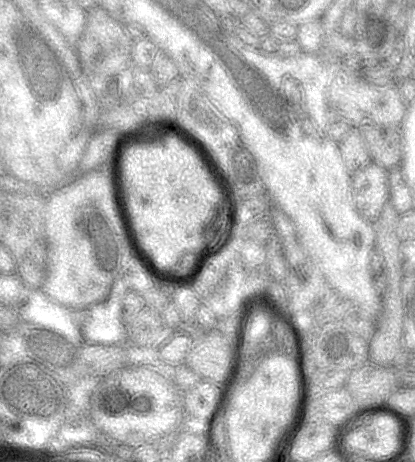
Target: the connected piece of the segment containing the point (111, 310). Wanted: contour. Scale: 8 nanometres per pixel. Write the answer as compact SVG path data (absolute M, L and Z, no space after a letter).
M122 276L114 282L105 301L91 308L73 310L54 302L41 289L32 289L29 303L18 313L22 321L52 330L76 347L126 344L128 343L128 328L122 320L122 302L128 290L128 284Z

